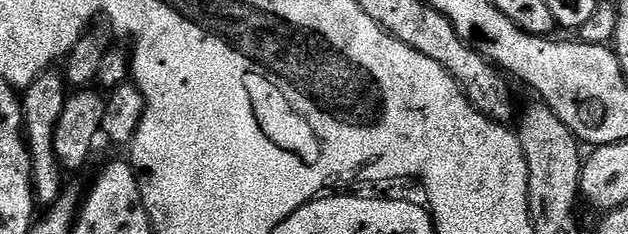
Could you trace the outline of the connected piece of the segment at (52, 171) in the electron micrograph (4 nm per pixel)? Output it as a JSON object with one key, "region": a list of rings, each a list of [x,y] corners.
{"region":[[[49,69],[23,88],[20,104],[24,114],[24,137],[28,140],[28,152],[32,162],[32,189],[41,208],[51,207],[52,202],[62,194],[62,168],[54,153],[54,133],[58,117],[62,117],[66,98],[66,80],[59,70]]]}

